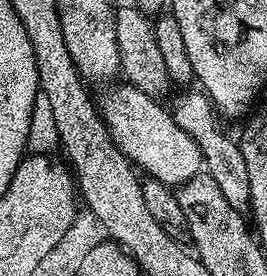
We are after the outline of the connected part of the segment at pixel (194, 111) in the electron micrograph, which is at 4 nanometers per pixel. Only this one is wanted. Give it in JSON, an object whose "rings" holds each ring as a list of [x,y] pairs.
{"rings":[[[190,90],[180,92],[182,94],[173,101],[172,105],[170,104],[171,115],[178,123],[178,127],[198,143],[205,170],[209,177],[214,179],[214,183],[221,188],[222,195],[225,196],[230,207],[243,213],[247,212],[251,204],[250,175],[247,174],[246,159],[242,156],[240,146],[233,138],[231,140],[224,135],[218,127],[216,109],[211,98],[201,90]]]}

